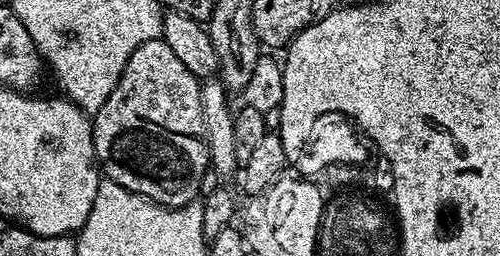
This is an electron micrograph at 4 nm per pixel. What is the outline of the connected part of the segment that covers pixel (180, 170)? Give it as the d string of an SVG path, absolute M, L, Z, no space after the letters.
M163 39L143 43L127 59L127 67L107 103L92 114L93 146L104 176L110 181L127 187L167 209L181 209L192 205L202 196L200 184L205 172L211 169L209 145L205 141L203 103L201 102L201 81L183 67L175 51L167 47Z

